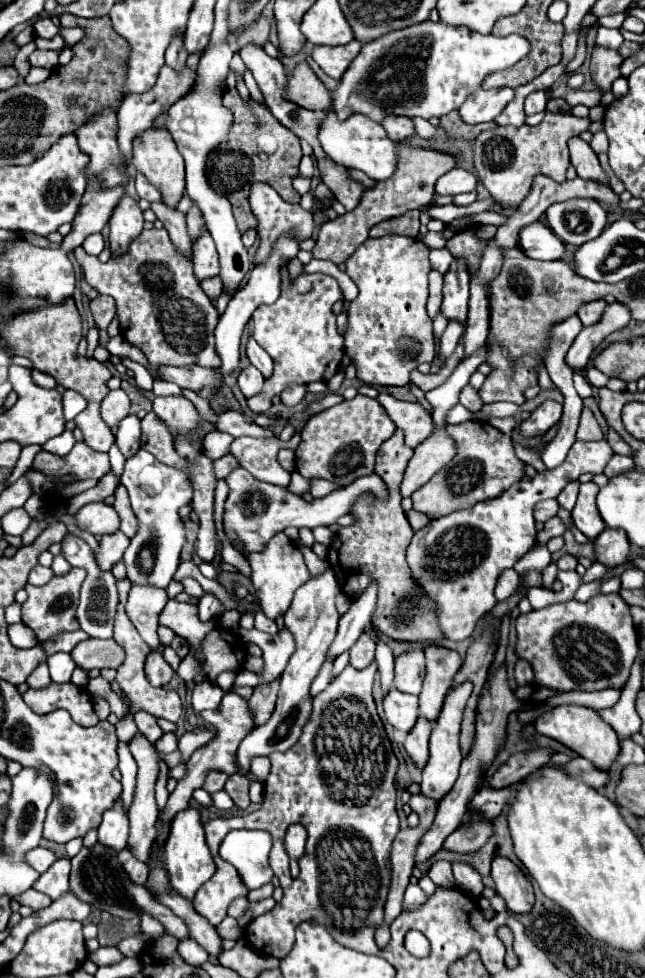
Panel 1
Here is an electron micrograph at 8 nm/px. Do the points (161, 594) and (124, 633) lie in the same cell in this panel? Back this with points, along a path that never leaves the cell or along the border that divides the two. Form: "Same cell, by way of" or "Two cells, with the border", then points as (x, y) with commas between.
Two cells, with the border (132, 584), (125, 609), (129, 619), (137, 628), (141, 639), (144, 639), (145, 643), (149, 645), (150, 651)

